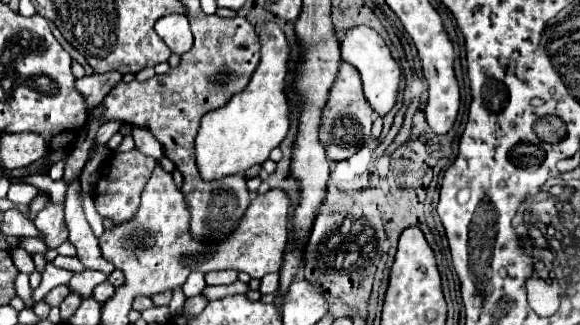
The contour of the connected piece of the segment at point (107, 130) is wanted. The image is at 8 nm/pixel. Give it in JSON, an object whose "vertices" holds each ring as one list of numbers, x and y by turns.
{"vertices":[[111,119,111,121,107,121,107,123,103,123,103,125,99,127,99,131,97,131,95,141,97,141,97,143,107,143,107,141,111,139,111,135,113,135,113,133,117,133,117,131,121,129,121,125,123,125,123,123,115,123,113,119]]}

